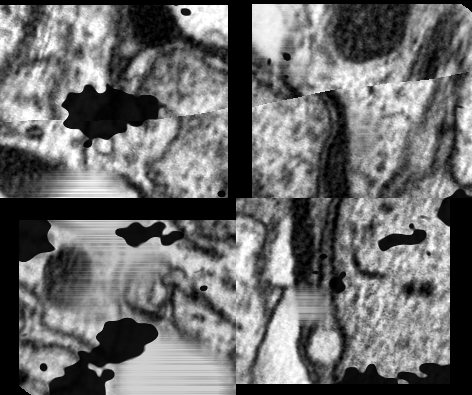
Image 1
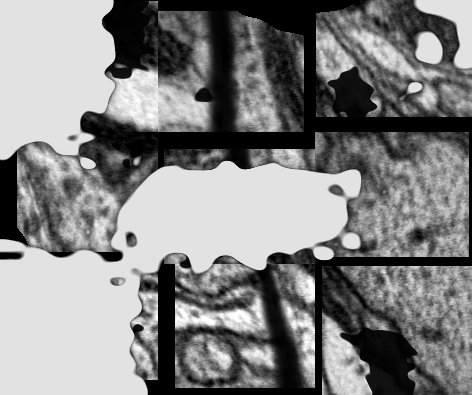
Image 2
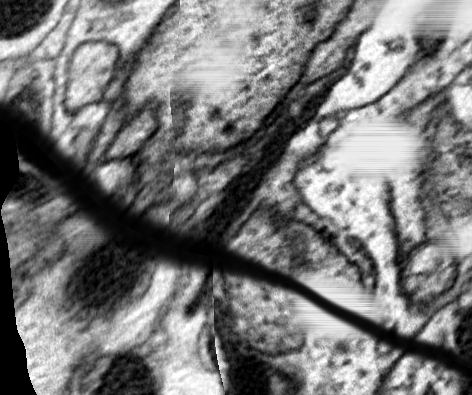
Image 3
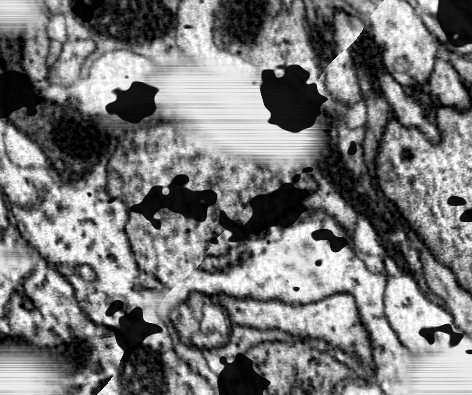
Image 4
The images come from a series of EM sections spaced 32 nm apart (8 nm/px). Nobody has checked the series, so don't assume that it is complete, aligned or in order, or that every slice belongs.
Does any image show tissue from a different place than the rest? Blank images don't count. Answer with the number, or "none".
none

